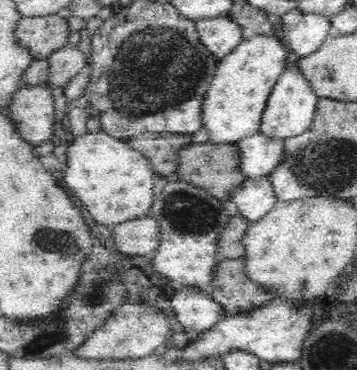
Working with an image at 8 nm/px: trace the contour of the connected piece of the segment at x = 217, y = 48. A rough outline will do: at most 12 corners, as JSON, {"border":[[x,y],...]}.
{"border":[[229,16],[196,20],[205,47],[220,59],[245,41]]}

